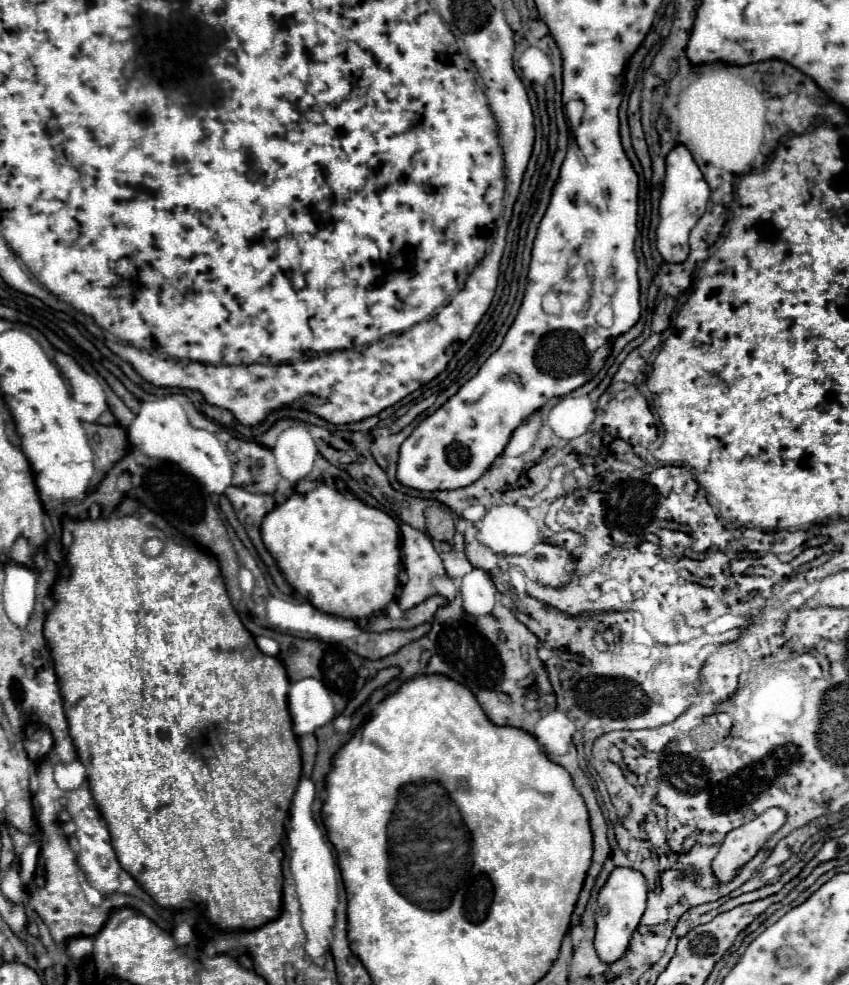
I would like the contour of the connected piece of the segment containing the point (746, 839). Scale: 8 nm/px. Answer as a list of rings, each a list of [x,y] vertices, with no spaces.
[[[768,808],[766,812],[758,814],[752,822],[734,828],[726,834],[724,844],[720,846],[718,856],[712,862],[712,870],[716,872],[716,878],[720,882],[732,880],[736,876],[738,868],[746,864],[750,858],[758,854],[758,850],[766,844],[766,840],[782,828],[786,820],[784,810],[780,808]]]

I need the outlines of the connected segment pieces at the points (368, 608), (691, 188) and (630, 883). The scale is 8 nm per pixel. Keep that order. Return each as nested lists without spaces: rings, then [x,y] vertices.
[[[320,482],[306,494],[294,492],[286,498],[286,502],[274,506],[264,516],[260,530],[264,546],[278,562],[278,568],[282,570],[286,582],[318,610],[356,620],[386,610],[386,606],[396,598],[400,570],[398,524],[386,512],[358,500],[352,492],[342,494],[326,482]]]
[[[676,144],[666,156],[666,180],[660,200],[660,224],[656,228],[656,248],[666,262],[684,262],[688,258],[688,234],[704,214],[710,197],[710,187],[690,150],[684,144]]]
[[[614,868],[606,880],[606,884],[598,890],[596,900],[596,938],[594,948],[606,964],[624,956],[624,948],[628,948],[628,940],[636,926],[640,924],[640,916],[646,910],[646,880],[642,872],[634,868]]]

